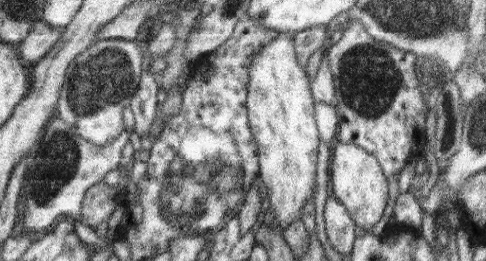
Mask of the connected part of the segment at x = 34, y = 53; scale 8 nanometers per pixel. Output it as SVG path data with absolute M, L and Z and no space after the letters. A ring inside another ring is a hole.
M42 20L40 24L36 24L36 30L30 34L30 38L26 38L26 42L20 46L22 58L32 66L38 64L58 46L58 42L64 38L66 30L68 28L64 28L64 26L54 26L54 24L48 24L46 20Z

